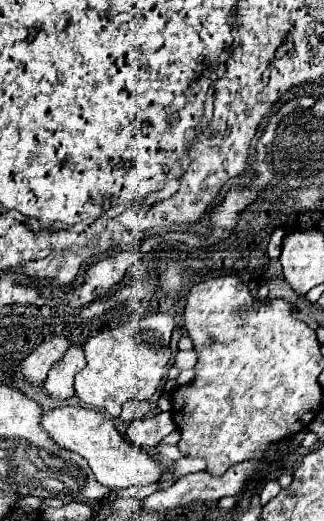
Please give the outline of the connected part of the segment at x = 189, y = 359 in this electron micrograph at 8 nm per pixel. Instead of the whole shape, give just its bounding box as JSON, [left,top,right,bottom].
[175,349,197,371]

